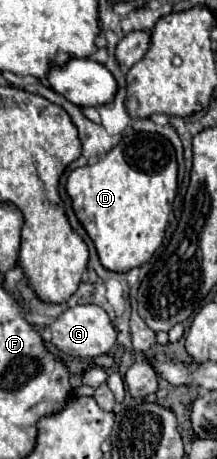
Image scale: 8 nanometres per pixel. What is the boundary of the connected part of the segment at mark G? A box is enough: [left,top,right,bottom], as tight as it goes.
[46,306,116,358]

